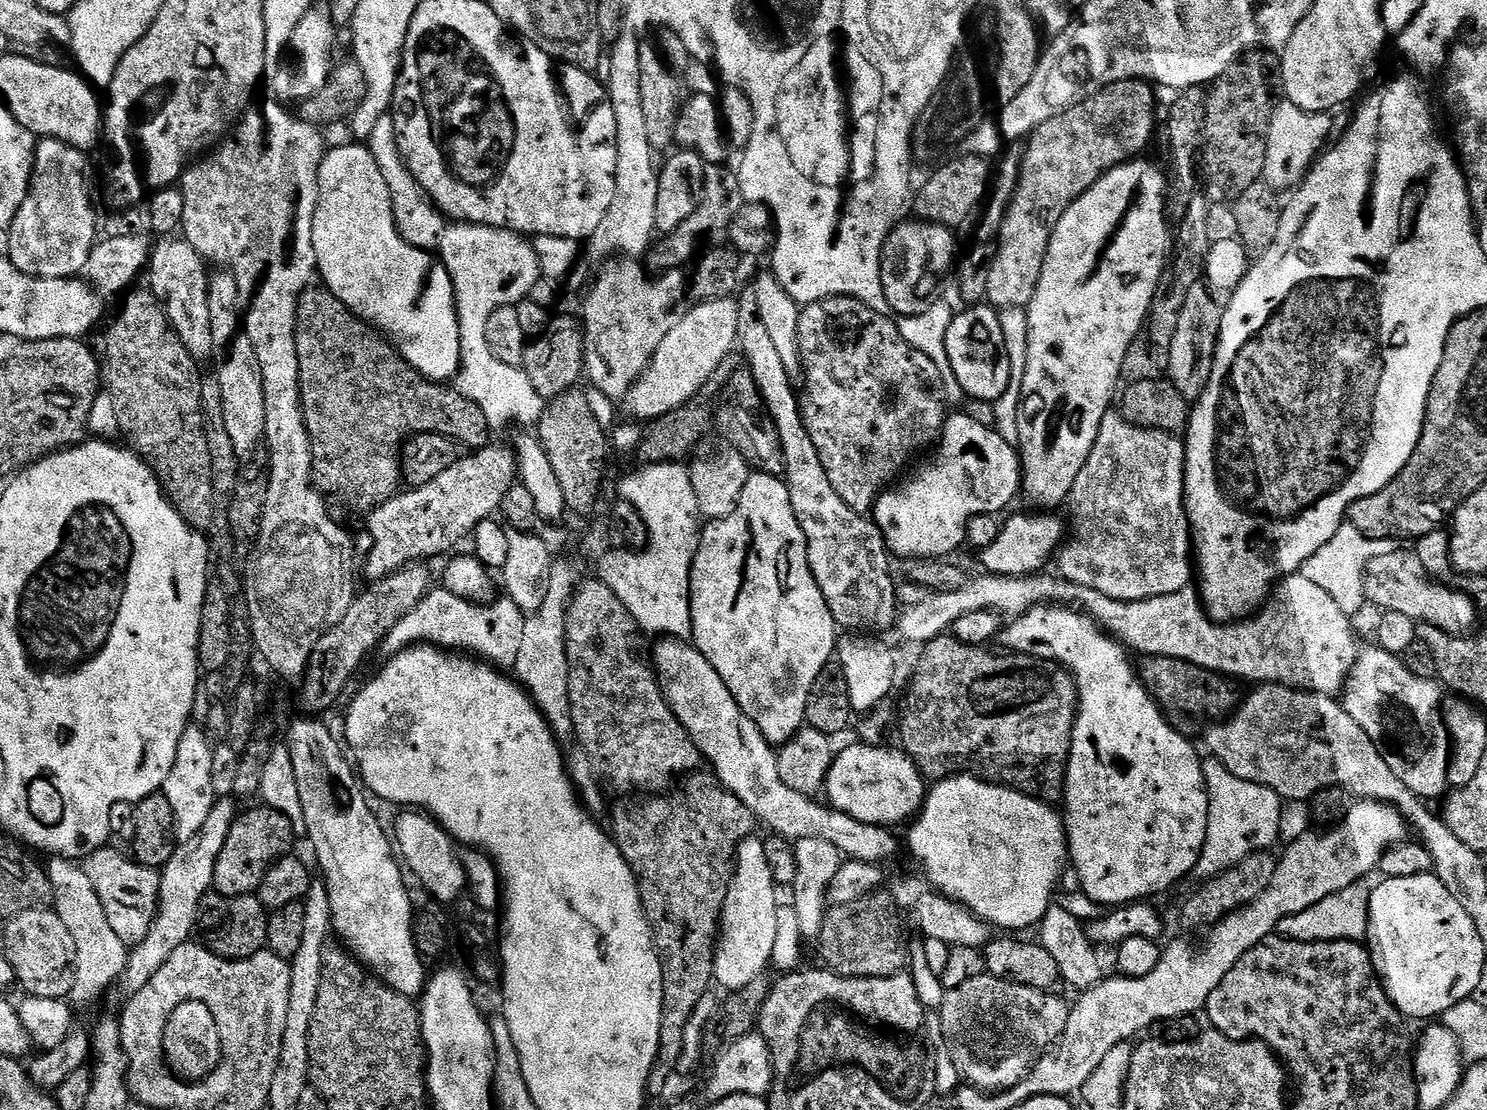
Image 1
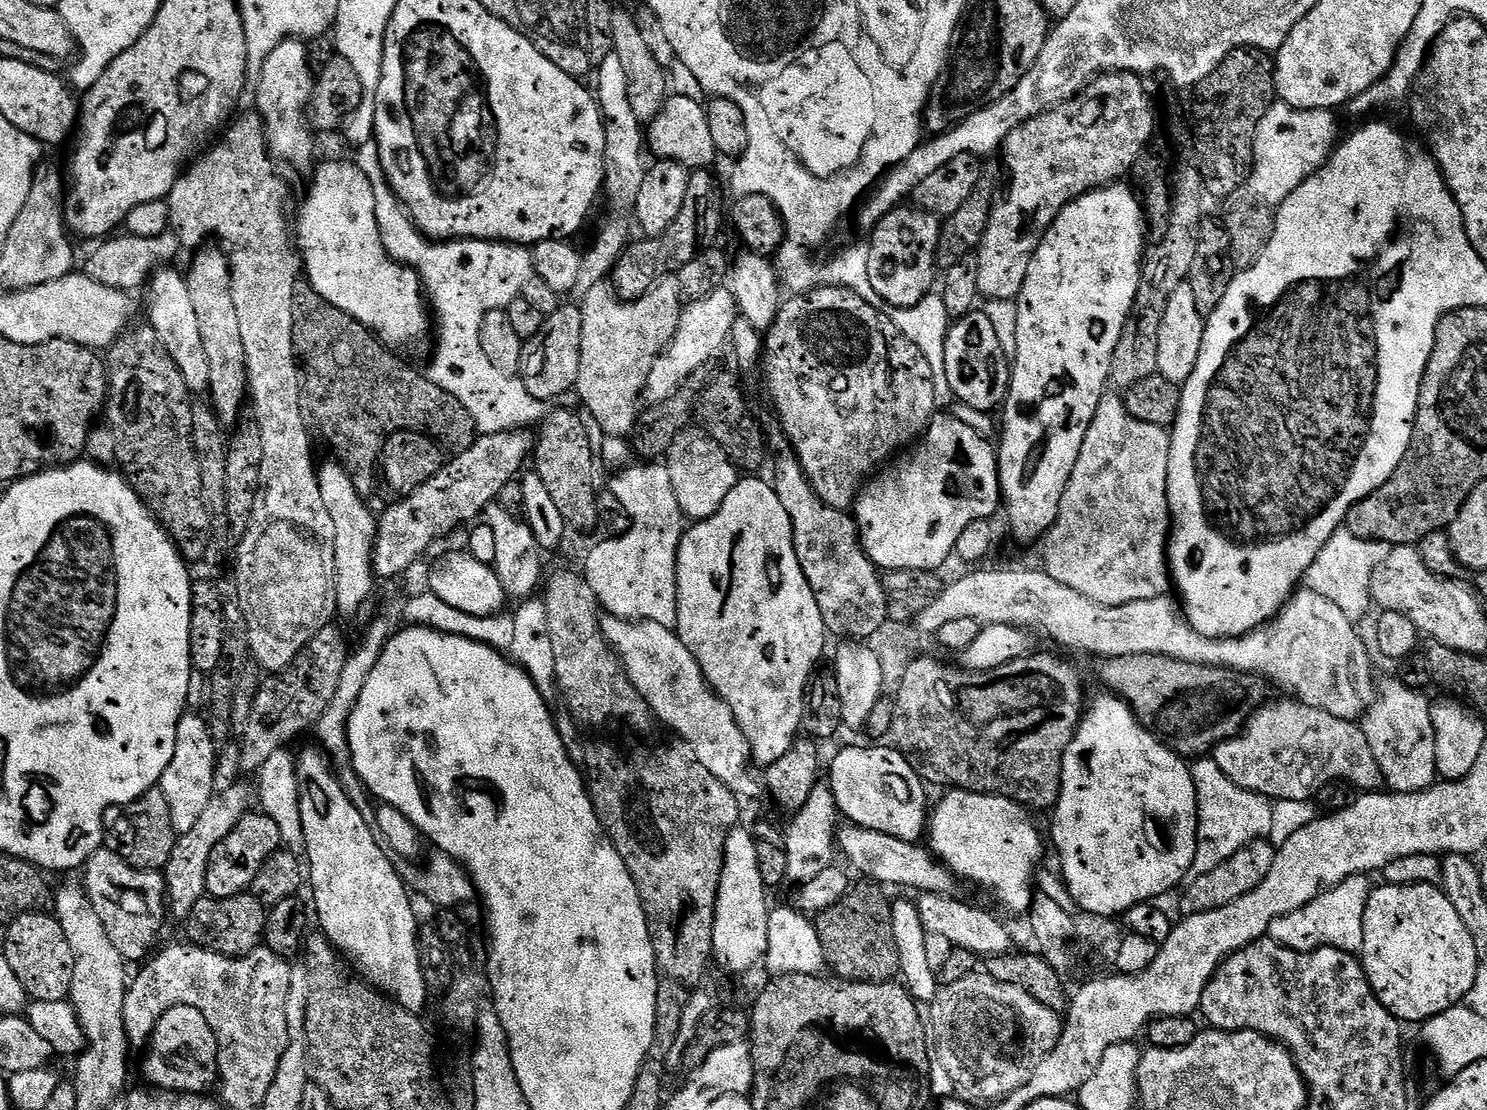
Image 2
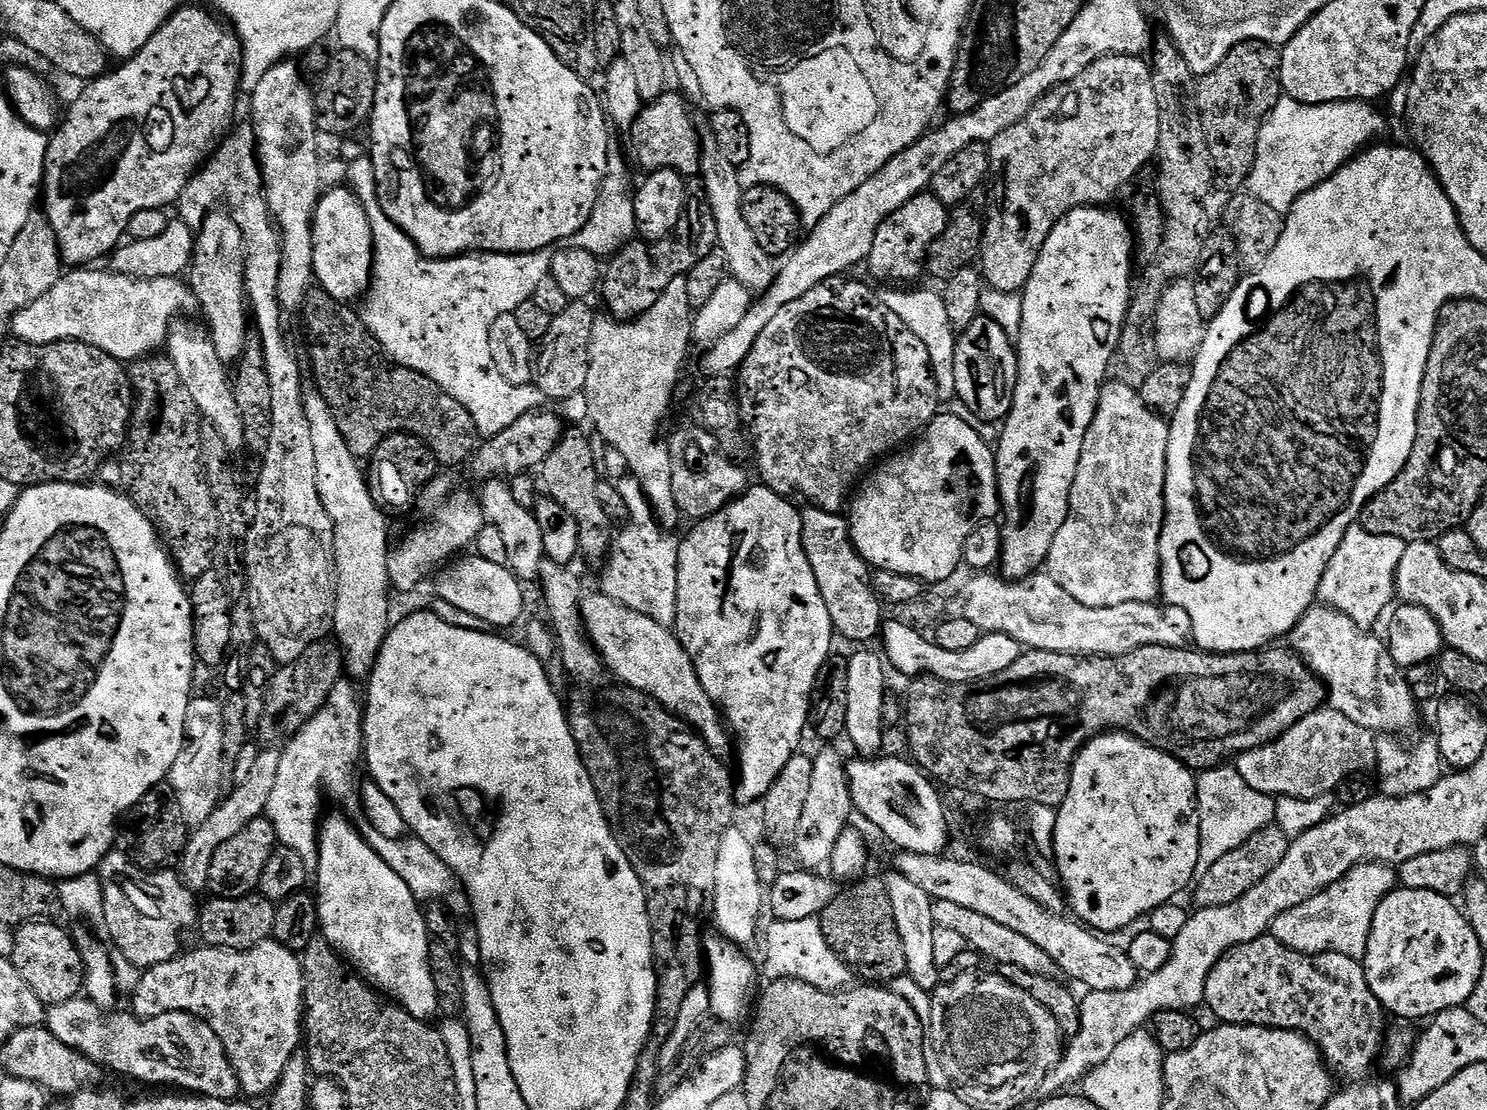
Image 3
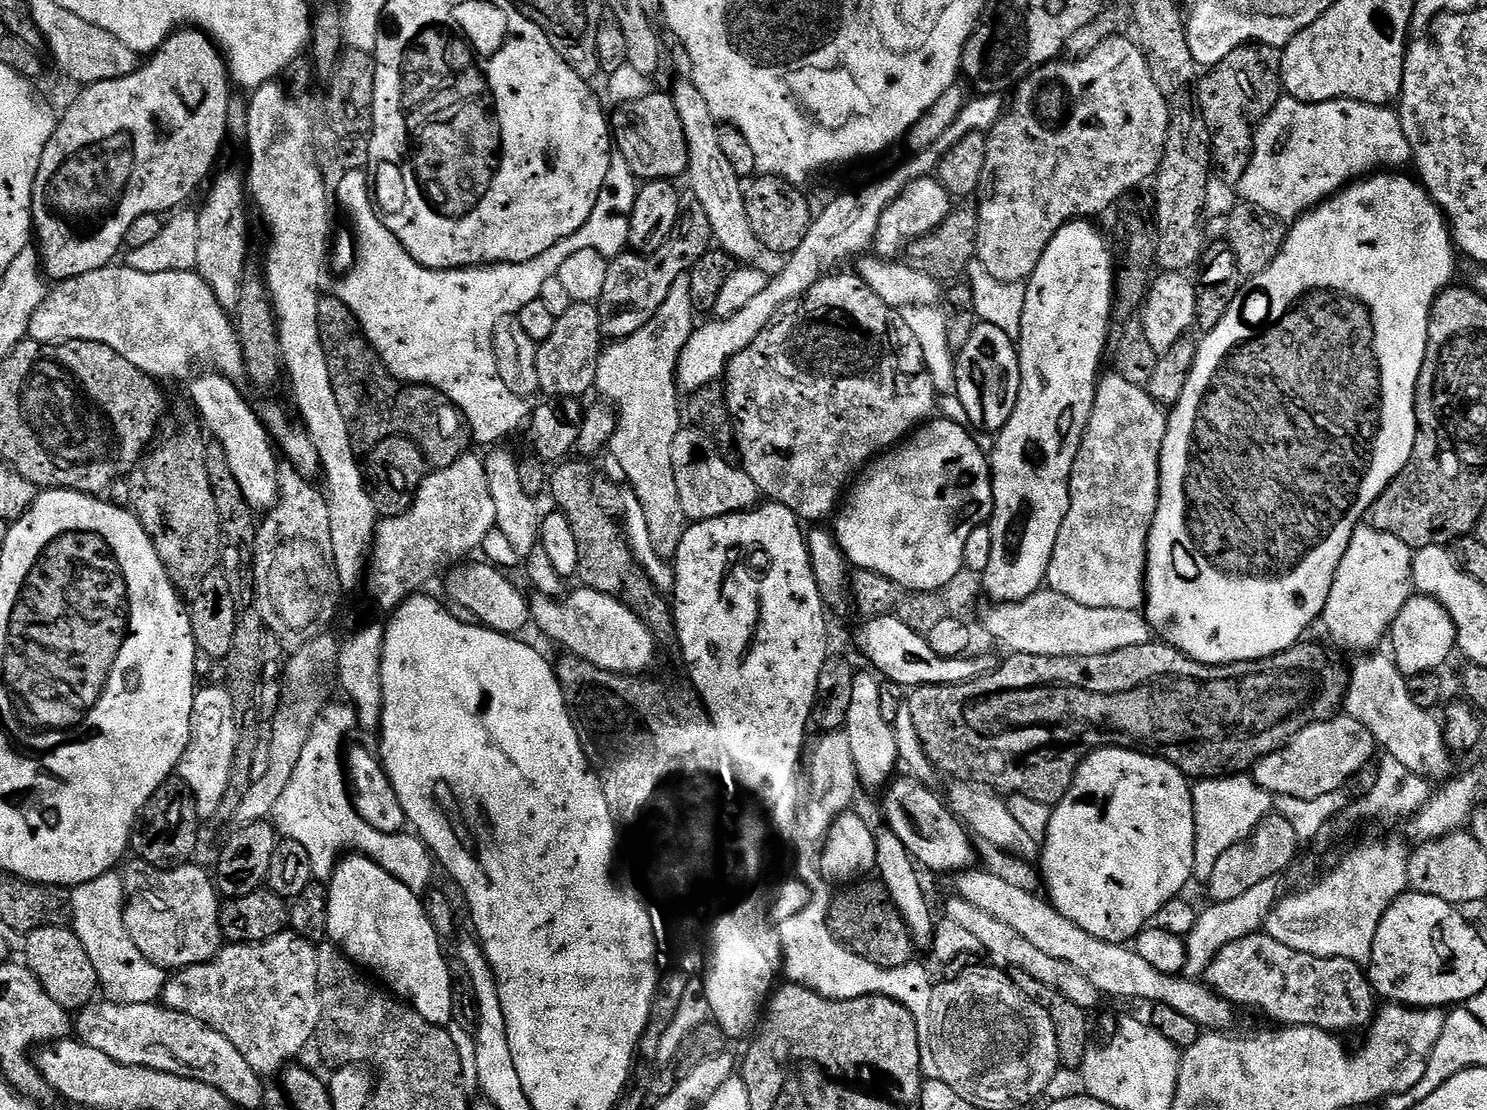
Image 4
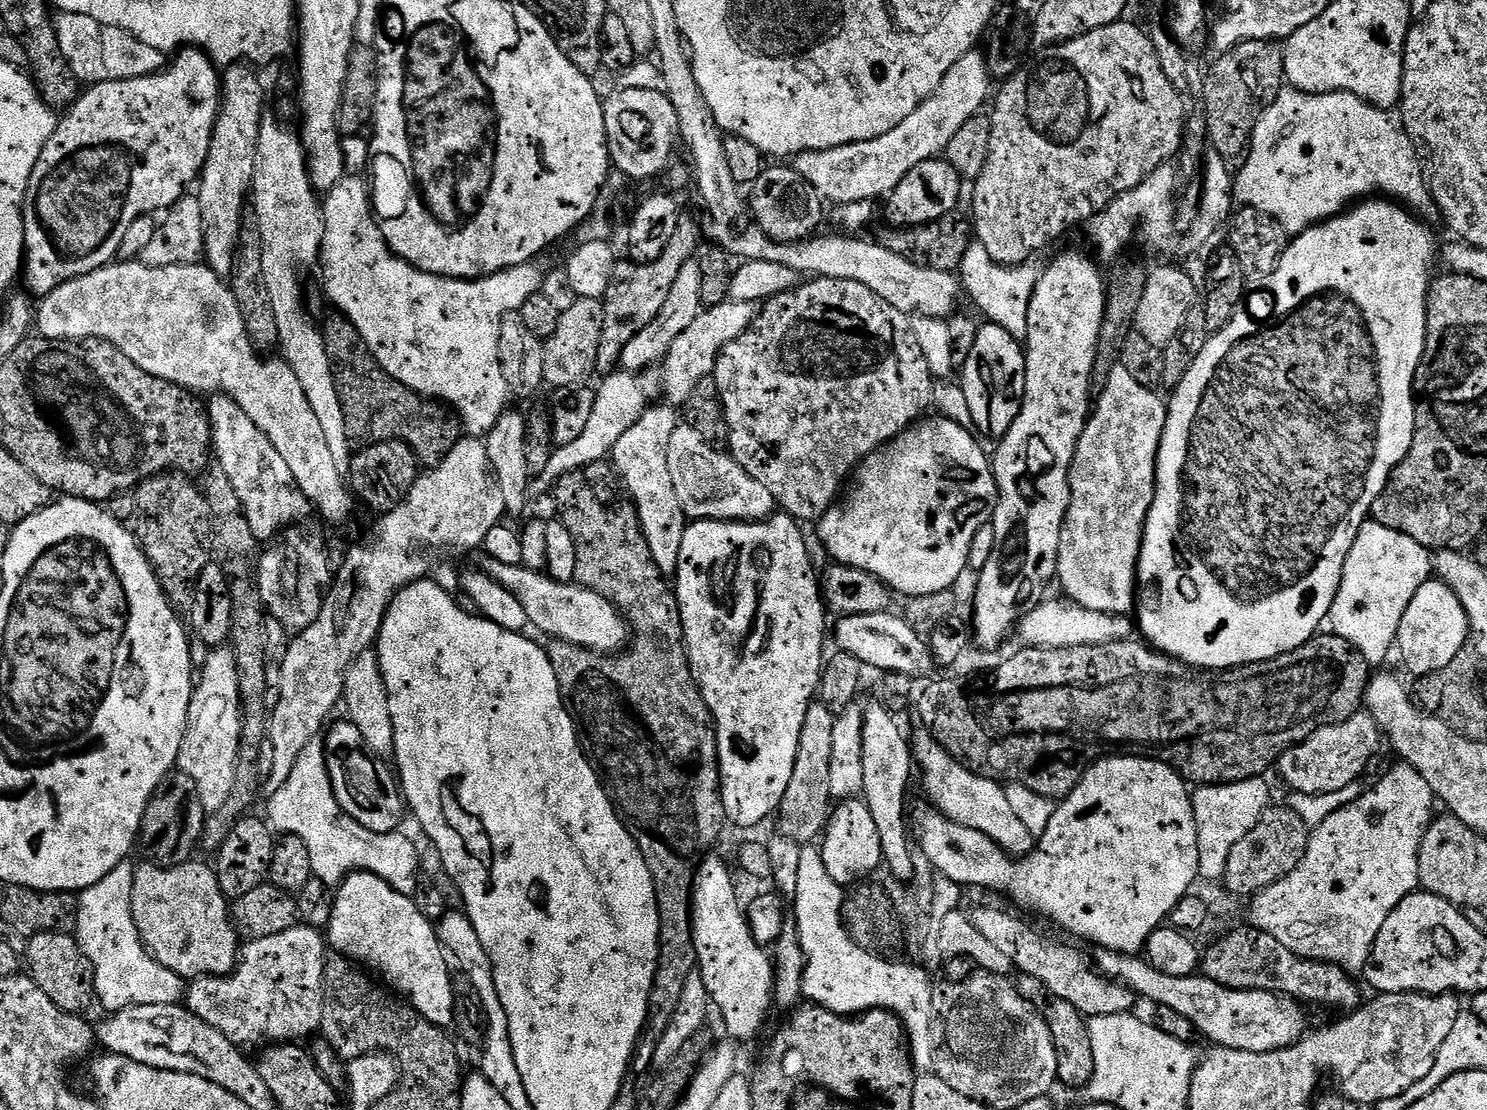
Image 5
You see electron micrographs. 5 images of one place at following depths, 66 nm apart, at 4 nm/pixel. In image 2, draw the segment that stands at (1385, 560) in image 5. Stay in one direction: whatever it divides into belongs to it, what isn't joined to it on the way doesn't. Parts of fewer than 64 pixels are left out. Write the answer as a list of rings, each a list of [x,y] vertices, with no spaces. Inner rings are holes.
[[[1347,530],[1335,532],[1330,542],[1324,544],[1324,549],[1318,554],[1316,561],[1308,567],[1307,587],[1330,598],[1330,602],[1334,602],[1343,612],[1362,612],[1370,605],[1372,576],[1380,563],[1389,556],[1391,549],[1392,546],[1388,543],[1363,540]]]

